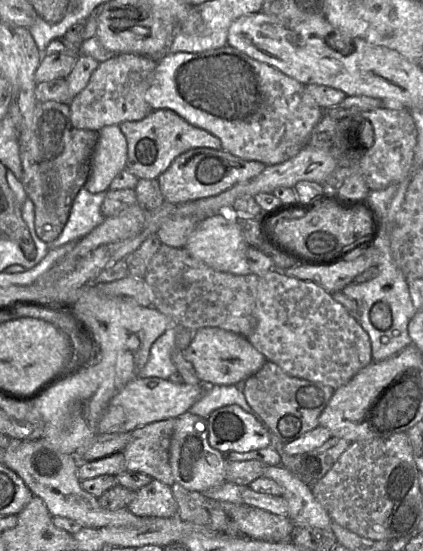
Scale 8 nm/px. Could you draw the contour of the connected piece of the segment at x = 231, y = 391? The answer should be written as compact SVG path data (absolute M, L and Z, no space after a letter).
M236 385L209 386L203 396L190 408L189 413L207 419L212 412L228 405L240 406L261 422Z

